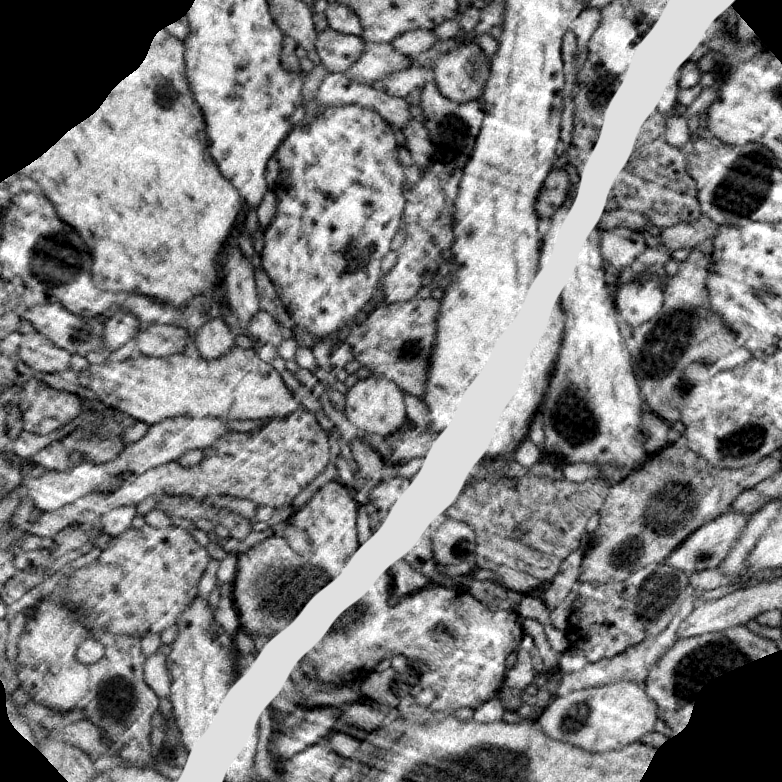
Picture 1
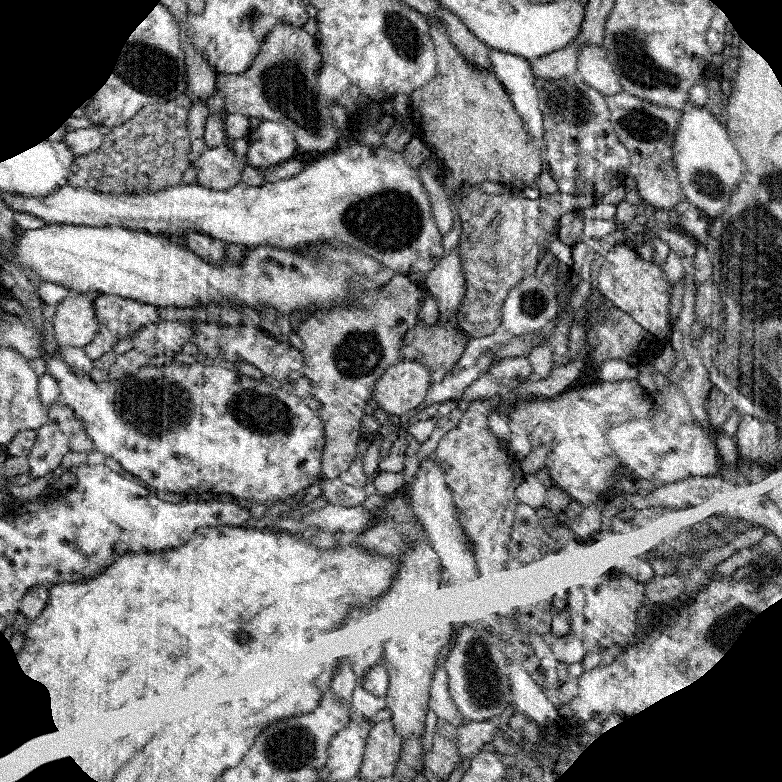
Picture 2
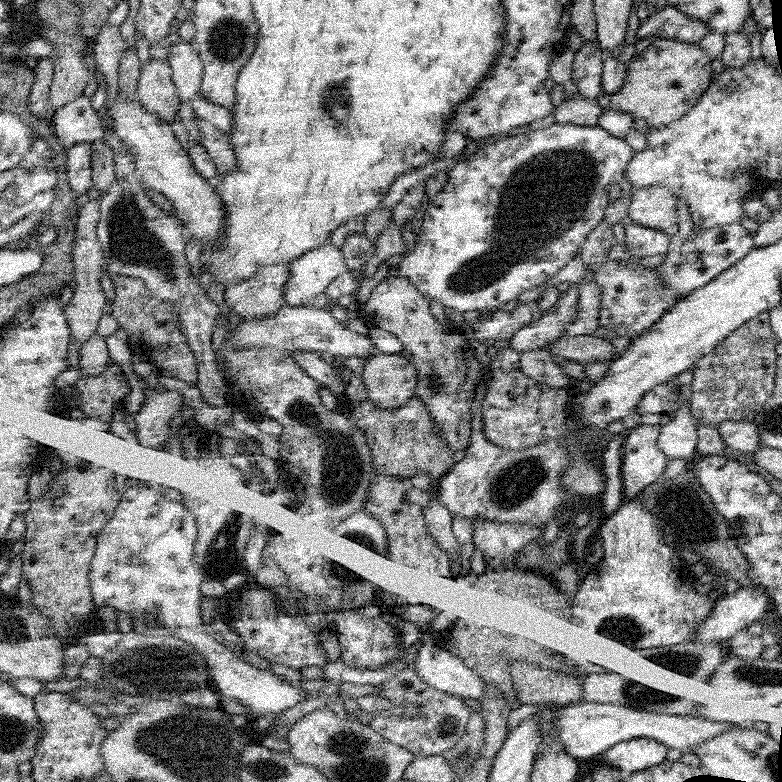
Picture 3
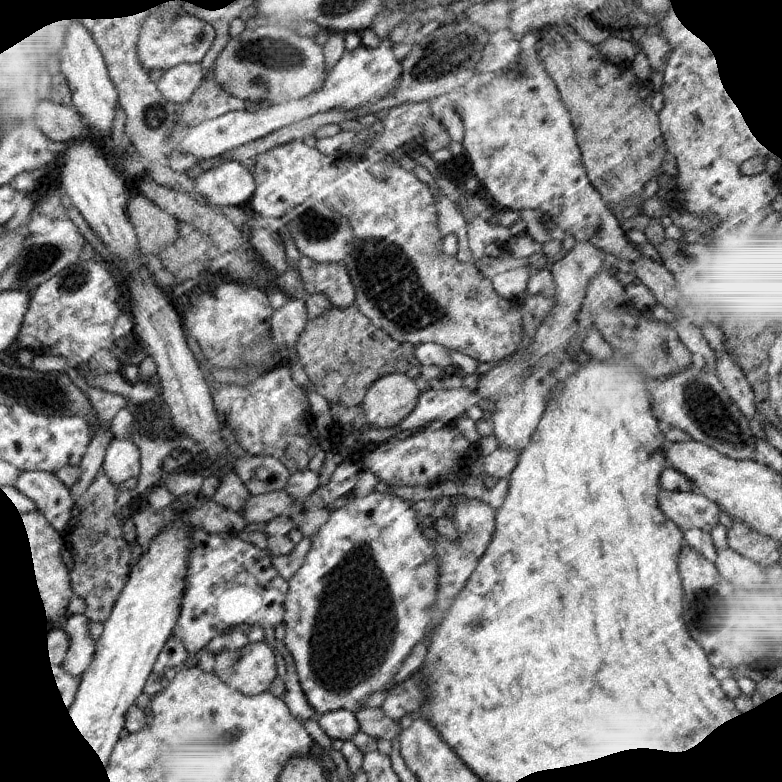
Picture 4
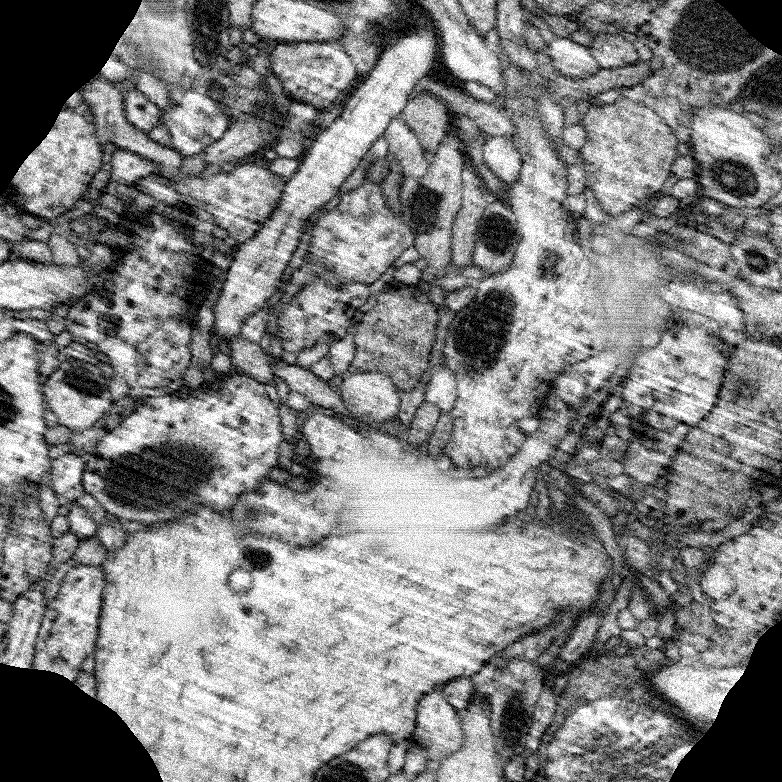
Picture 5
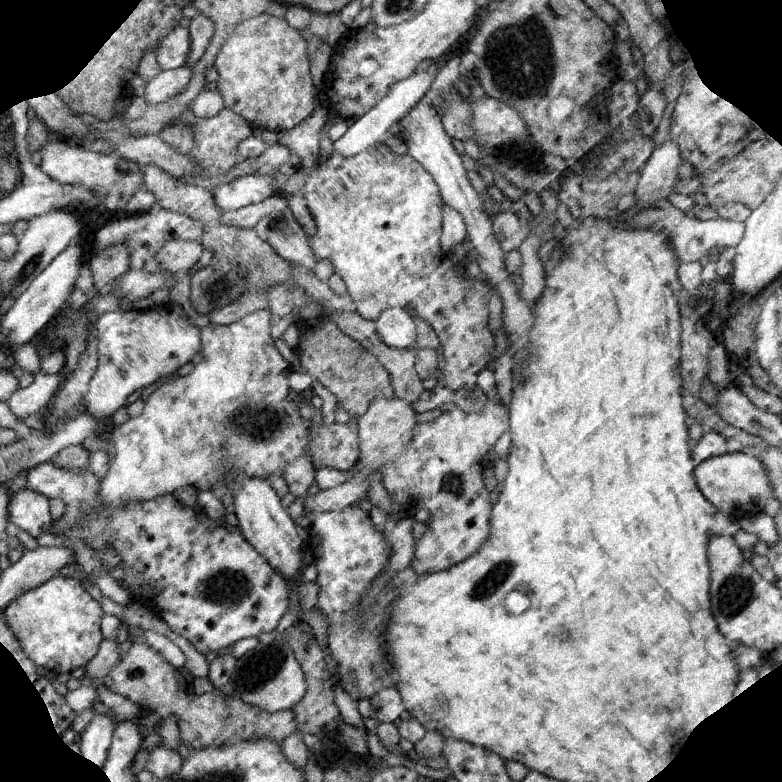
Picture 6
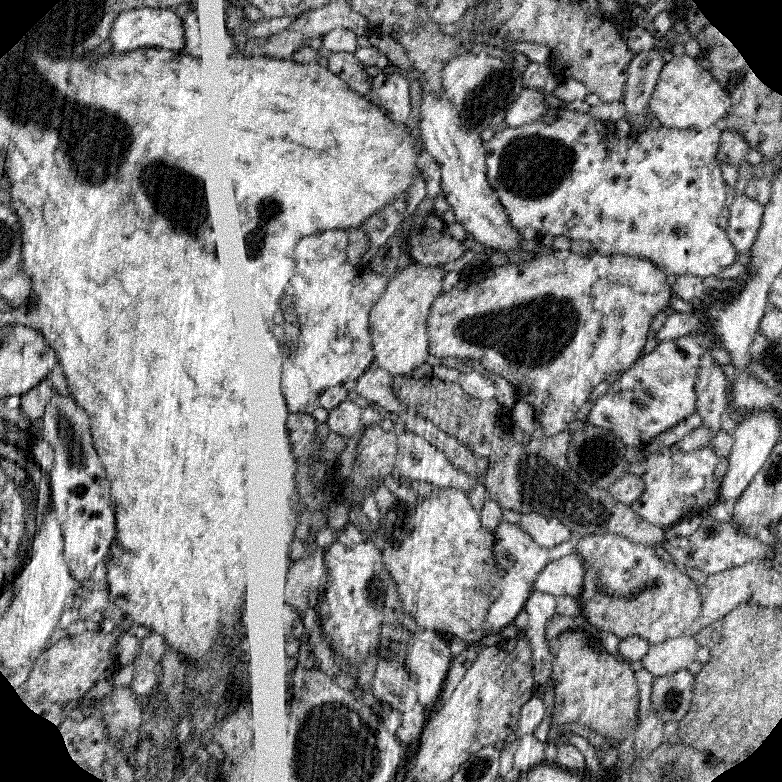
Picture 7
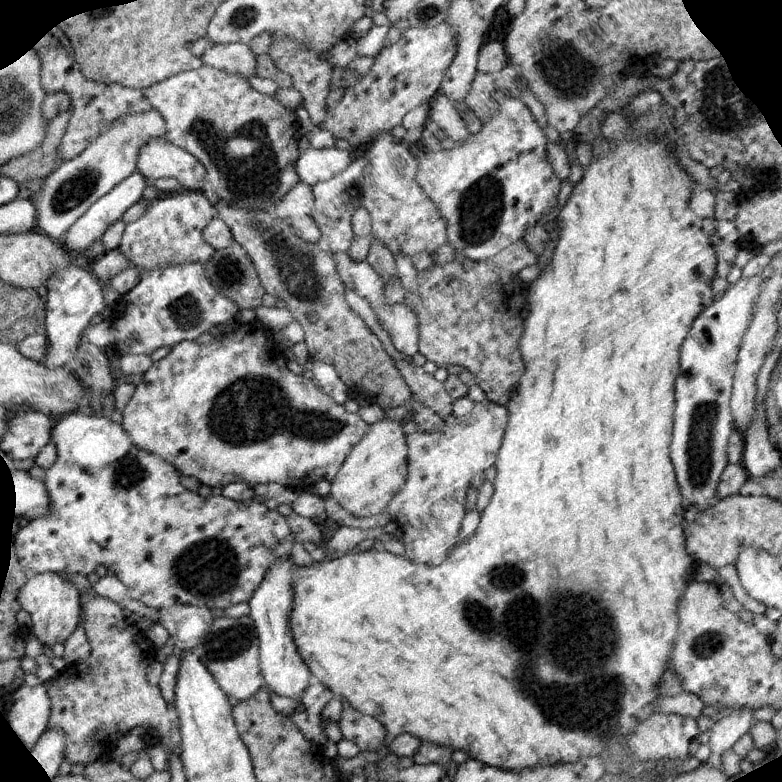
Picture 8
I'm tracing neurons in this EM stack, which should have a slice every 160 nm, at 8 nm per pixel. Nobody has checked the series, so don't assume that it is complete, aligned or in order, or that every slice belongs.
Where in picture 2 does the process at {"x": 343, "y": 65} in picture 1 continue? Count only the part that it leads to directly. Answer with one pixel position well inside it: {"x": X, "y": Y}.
{"x": 47, "y": 451}

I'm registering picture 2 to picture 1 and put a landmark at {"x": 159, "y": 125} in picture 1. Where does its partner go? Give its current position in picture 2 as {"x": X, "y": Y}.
{"x": 147, "y": 616}

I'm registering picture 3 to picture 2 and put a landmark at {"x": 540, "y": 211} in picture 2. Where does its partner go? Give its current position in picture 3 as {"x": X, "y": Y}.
{"x": 396, "y": 631}

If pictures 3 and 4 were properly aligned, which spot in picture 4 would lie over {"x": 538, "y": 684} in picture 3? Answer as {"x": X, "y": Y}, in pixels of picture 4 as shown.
{"x": 121, "y": 217}

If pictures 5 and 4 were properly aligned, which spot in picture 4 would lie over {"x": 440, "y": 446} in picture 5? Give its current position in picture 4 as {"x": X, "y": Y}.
{"x": 463, "y": 374}

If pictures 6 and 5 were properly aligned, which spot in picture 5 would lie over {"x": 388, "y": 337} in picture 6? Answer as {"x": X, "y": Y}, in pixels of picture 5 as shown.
{"x": 439, "y": 367}

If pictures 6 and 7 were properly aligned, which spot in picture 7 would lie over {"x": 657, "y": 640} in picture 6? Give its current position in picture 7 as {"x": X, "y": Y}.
{"x": 68, "y": 193}

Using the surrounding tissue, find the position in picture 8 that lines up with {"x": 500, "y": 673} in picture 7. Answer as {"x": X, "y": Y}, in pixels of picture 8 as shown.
{"x": 385, "y": 93}

